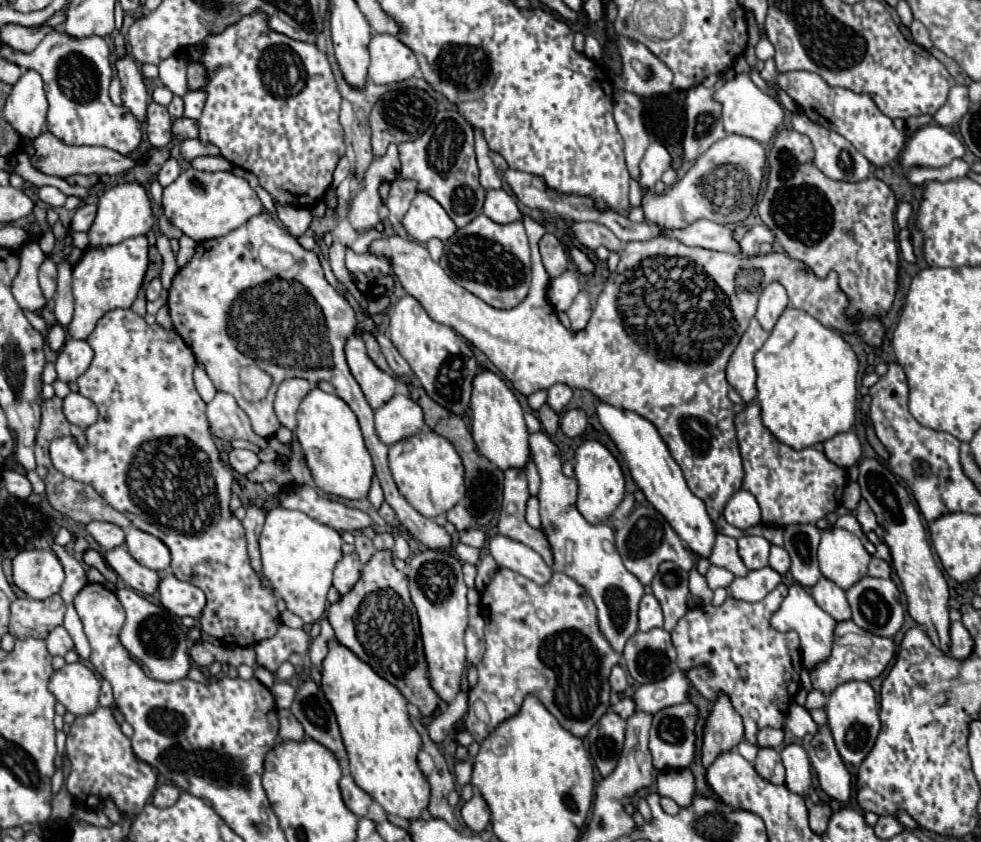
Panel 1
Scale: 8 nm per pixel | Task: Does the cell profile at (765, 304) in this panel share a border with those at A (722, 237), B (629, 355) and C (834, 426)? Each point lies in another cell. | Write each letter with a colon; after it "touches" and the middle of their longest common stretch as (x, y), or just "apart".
A: apart
B: touches (768, 285)
C: touches (779, 318)

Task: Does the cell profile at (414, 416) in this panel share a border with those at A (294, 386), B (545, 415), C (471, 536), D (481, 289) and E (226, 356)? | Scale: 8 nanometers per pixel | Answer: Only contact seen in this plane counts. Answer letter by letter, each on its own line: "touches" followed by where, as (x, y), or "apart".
A: apart
B: apart
C: apart
D: apart
E: touches (377, 432)

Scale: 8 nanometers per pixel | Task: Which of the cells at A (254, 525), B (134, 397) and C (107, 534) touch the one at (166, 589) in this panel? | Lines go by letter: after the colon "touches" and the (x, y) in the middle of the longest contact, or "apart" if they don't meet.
A: apart
B: touches (193, 585)
C: apart

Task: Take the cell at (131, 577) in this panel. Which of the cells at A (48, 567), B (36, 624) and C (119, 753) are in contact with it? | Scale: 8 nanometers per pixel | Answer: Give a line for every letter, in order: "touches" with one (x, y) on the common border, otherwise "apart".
A: apart
B: apart
C: apart

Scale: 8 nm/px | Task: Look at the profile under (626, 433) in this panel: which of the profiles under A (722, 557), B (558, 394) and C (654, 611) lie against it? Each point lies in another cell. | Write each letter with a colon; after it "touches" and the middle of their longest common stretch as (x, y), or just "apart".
A: touches (711, 550)
B: apart
C: apart

